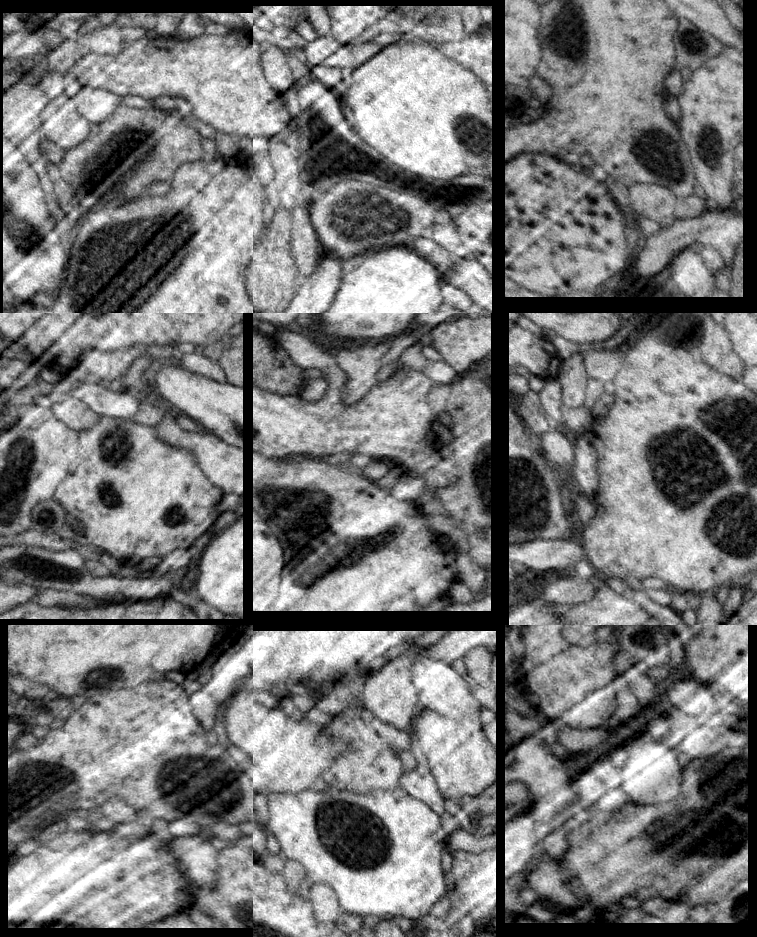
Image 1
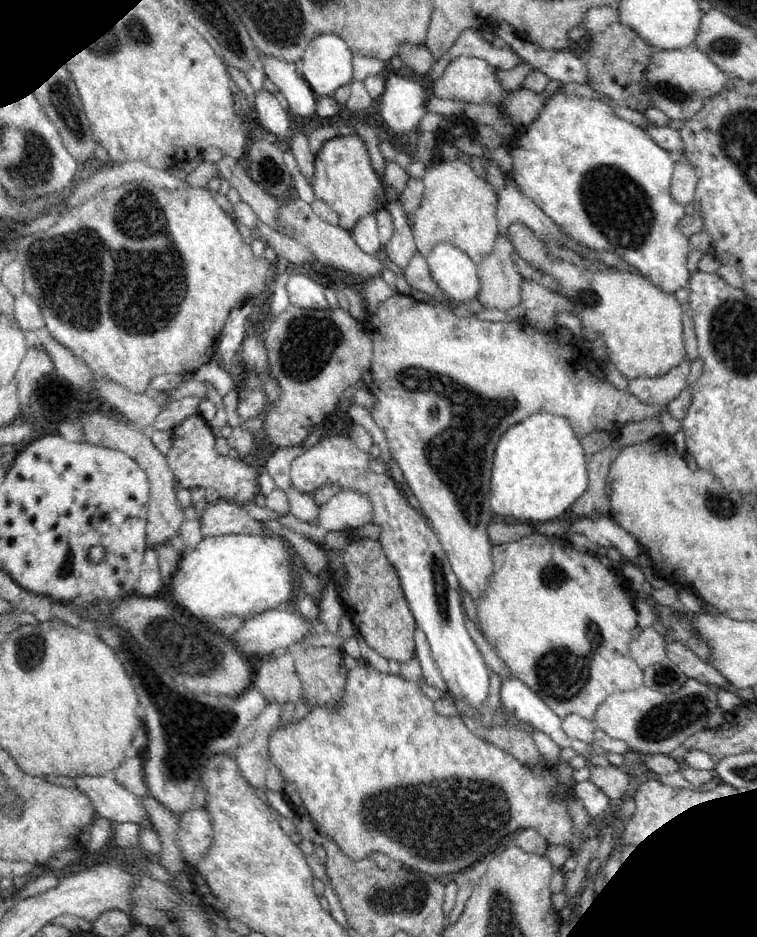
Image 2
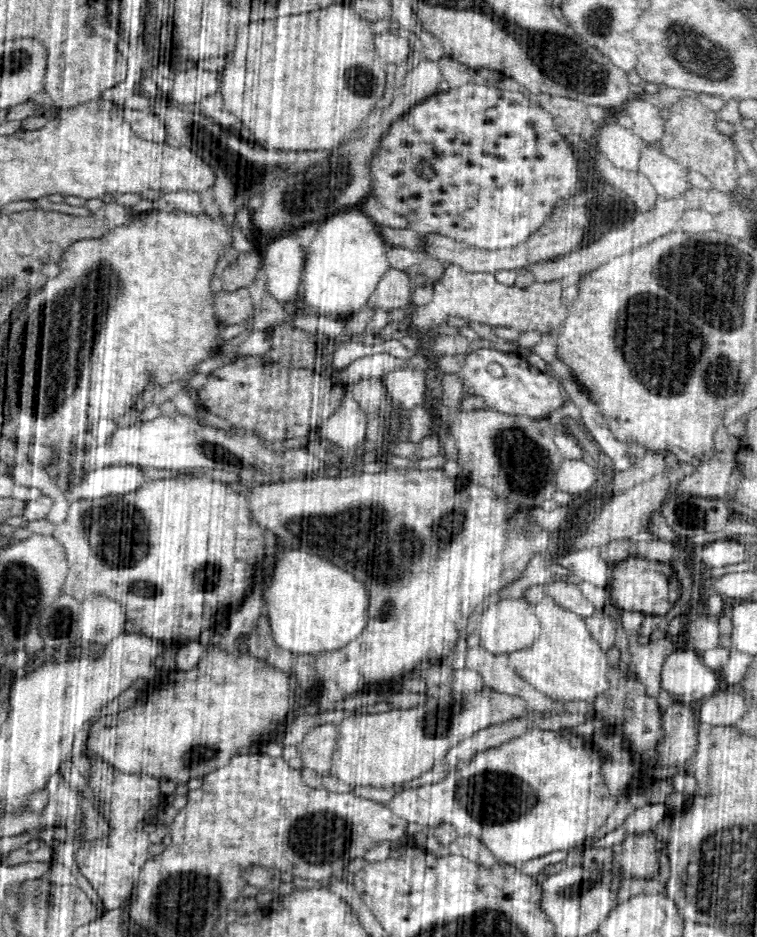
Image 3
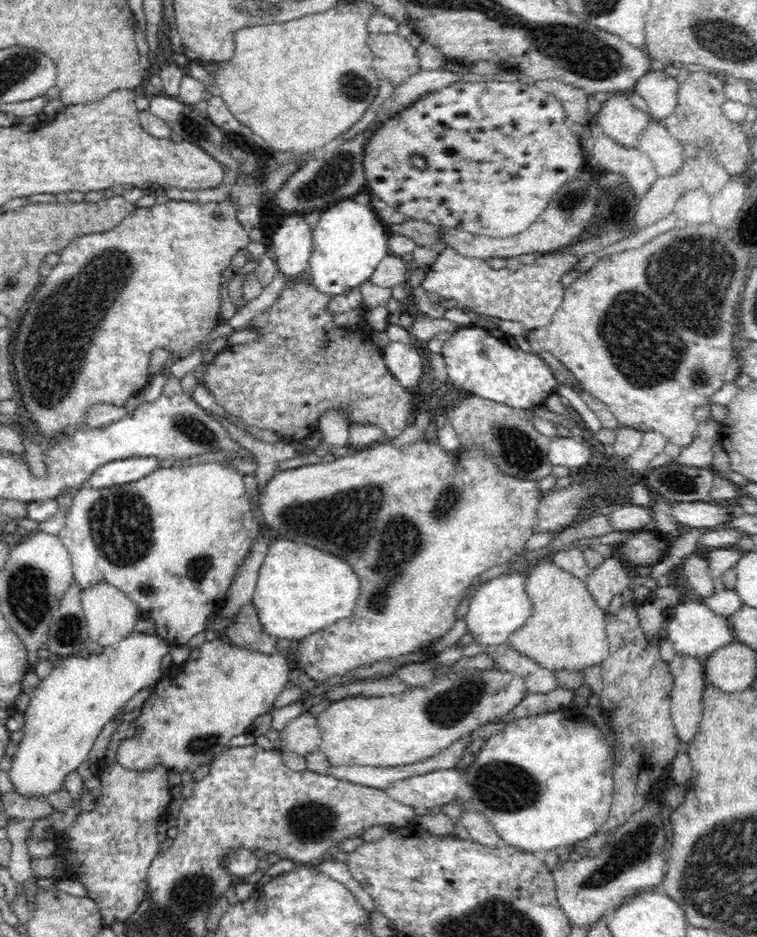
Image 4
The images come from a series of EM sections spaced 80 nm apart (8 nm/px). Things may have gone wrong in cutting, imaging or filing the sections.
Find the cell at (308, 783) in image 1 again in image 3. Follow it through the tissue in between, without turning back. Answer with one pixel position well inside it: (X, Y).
(387, 749)

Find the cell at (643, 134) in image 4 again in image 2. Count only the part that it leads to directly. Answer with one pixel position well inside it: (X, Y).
(7, 350)

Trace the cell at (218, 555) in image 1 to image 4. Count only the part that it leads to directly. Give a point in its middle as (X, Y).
(297, 590)

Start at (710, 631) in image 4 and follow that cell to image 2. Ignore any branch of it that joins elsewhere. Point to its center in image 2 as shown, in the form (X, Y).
(402, 104)

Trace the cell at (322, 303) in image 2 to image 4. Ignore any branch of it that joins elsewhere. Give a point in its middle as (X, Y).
(573, 453)

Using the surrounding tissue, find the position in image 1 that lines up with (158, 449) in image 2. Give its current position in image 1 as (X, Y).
(566, 333)

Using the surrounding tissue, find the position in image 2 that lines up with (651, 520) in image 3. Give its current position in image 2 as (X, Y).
(289, 204)

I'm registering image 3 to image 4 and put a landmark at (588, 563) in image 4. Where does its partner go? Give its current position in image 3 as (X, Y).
(591, 593)

